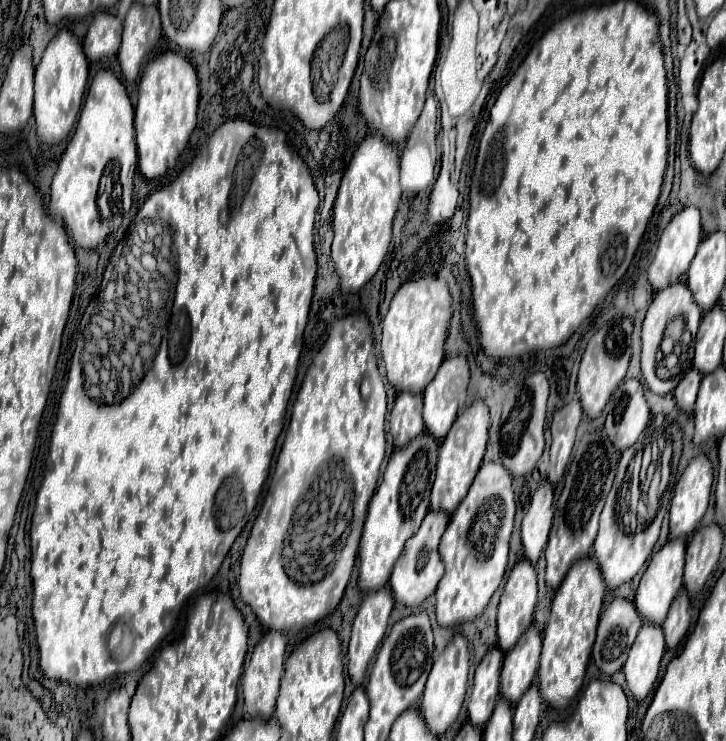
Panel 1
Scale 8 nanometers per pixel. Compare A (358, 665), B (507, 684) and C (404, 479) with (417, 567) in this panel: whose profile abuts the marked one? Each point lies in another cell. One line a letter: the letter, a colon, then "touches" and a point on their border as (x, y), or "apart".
A: touches (392, 594)
B: apart
C: touches (404, 547)

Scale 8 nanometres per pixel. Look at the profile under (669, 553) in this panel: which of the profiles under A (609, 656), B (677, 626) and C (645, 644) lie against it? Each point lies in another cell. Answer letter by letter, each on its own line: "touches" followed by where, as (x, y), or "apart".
A: touches (637, 610)
B: touches (671, 605)
C: touches (652, 623)

